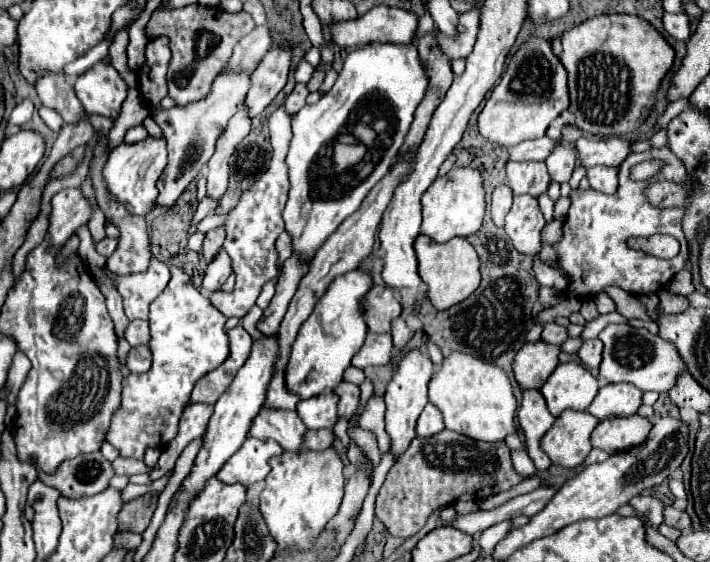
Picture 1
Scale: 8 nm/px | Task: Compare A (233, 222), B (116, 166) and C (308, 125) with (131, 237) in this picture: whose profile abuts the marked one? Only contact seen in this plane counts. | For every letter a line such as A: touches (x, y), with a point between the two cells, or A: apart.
A: apart
B: touches (133, 215)
C: apart

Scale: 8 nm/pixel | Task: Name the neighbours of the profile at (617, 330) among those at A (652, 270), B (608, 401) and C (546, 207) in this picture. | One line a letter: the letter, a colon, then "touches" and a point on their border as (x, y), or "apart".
A: apart
B: touches (629, 383)
C: apart

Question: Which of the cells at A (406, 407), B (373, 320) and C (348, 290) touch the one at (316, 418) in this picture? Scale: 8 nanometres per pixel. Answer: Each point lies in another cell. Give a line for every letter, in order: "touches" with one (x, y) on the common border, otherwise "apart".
A: apart
B: apart
C: touches (317, 395)

